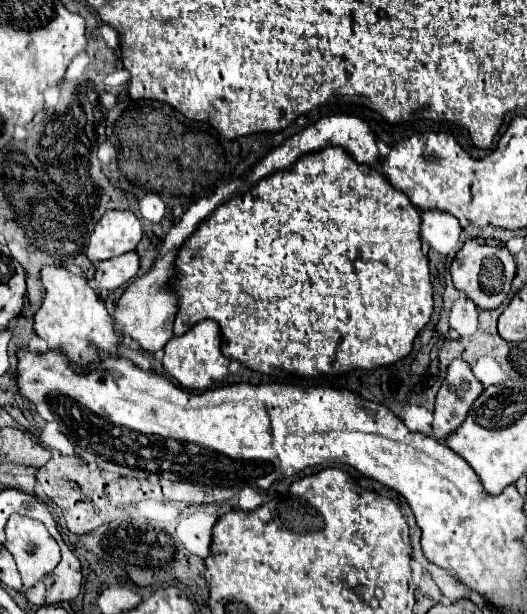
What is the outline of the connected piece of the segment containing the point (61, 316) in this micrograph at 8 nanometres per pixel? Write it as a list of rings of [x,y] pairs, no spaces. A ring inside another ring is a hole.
[[[43,266],[41,284],[45,286],[45,300],[35,312],[33,322],[37,336],[47,340],[51,350],[61,348],[79,366],[87,366],[91,360],[95,362],[99,358],[99,350],[111,354],[117,352],[121,338],[115,332],[113,318],[109,316],[105,304],[97,298],[97,292],[87,284],[87,278],[73,274],[63,266]]]

